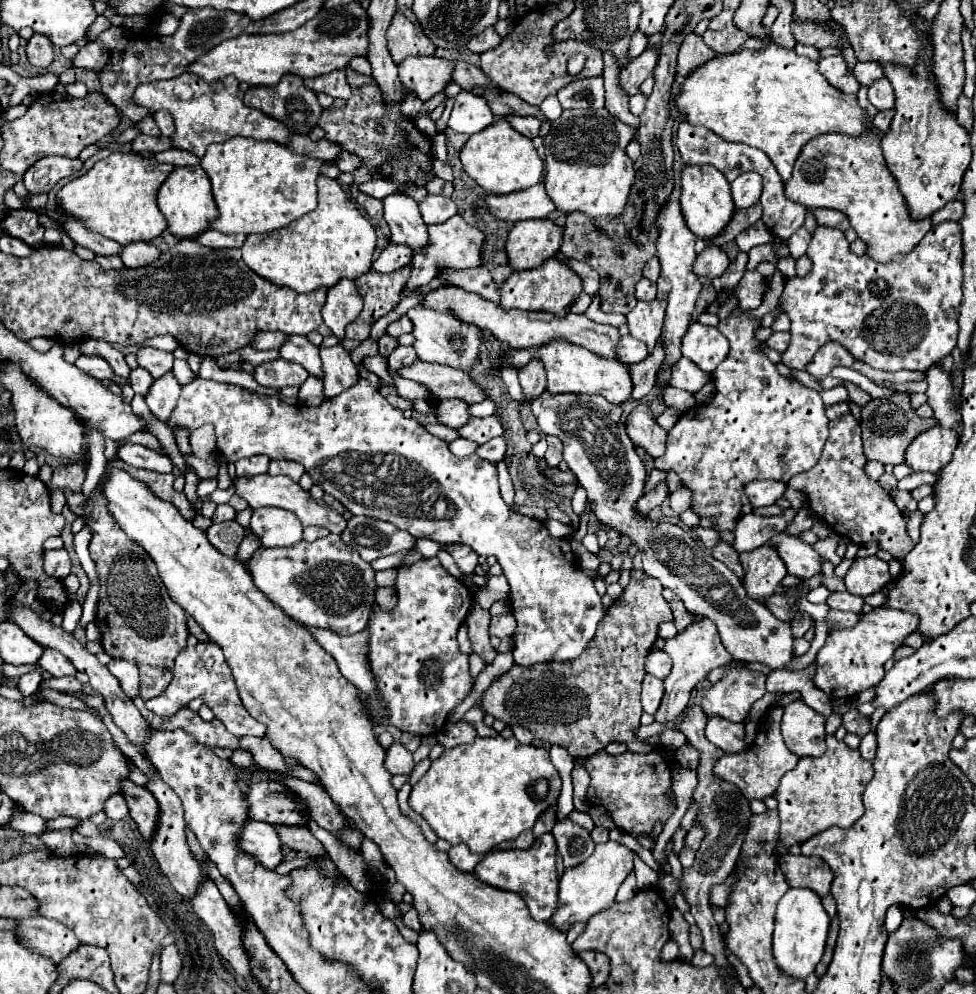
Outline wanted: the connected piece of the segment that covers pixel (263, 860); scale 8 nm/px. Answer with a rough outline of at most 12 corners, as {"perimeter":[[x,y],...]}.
{"perimeter":[[247,820],[239,848],[263,868],[283,858],[277,832],[267,822]]}

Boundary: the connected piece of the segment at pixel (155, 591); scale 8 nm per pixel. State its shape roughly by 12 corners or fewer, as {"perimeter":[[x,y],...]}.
{"perimeter":[[69,490],[93,530],[95,622],[111,658],[137,664],[139,698],[171,682],[187,614],[149,554],[105,508]]}

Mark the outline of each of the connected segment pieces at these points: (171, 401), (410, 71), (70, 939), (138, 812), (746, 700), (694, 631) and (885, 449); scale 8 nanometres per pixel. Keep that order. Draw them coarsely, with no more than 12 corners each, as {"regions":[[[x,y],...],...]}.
{"regions":[[[173,372],[155,378],[147,392],[147,406],[167,420],[179,398]],[[411,56],[399,80],[423,102],[451,80],[451,62]],[[43,916],[15,920],[21,946],[61,962],[79,940]],[[123,780],[129,816],[149,840],[157,824],[157,802],[147,788]],[[731,668],[703,698],[705,714],[743,722],[765,676]],[[699,618],[665,640],[673,670],[657,722],[675,720],[689,692],[731,656],[715,622]],[[909,396],[871,400],[861,408],[867,460],[903,464],[921,432]]]}

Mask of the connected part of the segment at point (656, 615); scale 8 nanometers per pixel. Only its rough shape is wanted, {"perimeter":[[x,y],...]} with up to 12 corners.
{"perimeter":[[631,570],[585,652],[513,664],[481,706],[583,758],[639,742],[645,656],[673,622]]}

